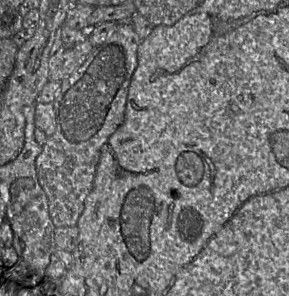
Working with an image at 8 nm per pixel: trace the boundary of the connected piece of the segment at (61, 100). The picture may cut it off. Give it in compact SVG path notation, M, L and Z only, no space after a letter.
M129 21L118 22L118 25L115 28L114 32L101 45L99 45L98 47L94 47L84 63L71 75L60 81L60 89L57 91L55 100L52 103L55 112L55 132L51 136L47 137L45 144L42 146L42 151L37 156L35 161L38 180L47 196L49 215L55 227L75 226L81 213L84 210L84 201L93 188L94 177L100 158L101 148L124 121L127 93L132 75L138 65L137 50L141 41L142 40L137 35L132 24Z

